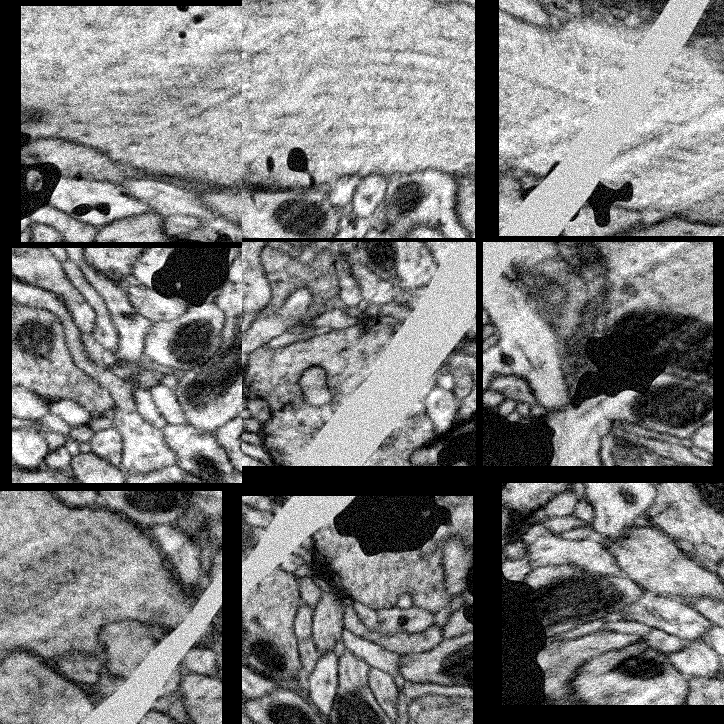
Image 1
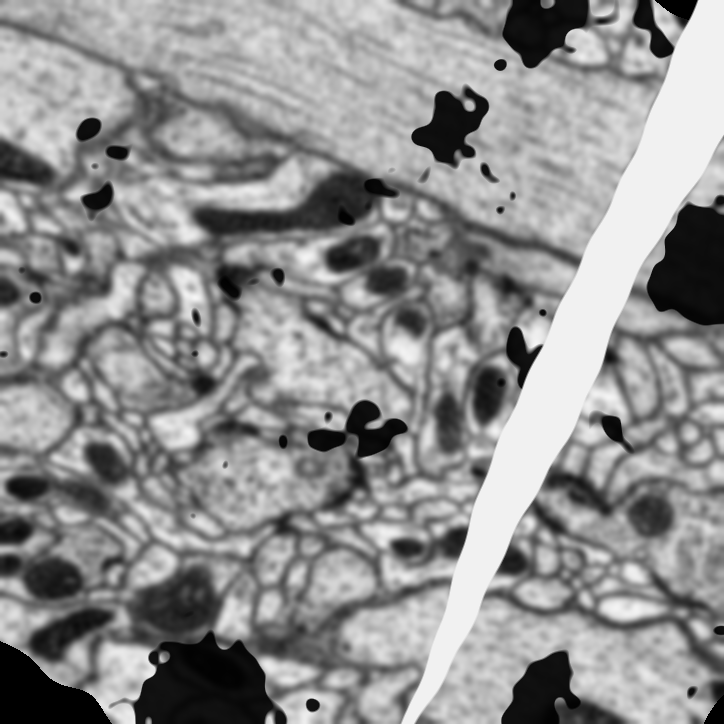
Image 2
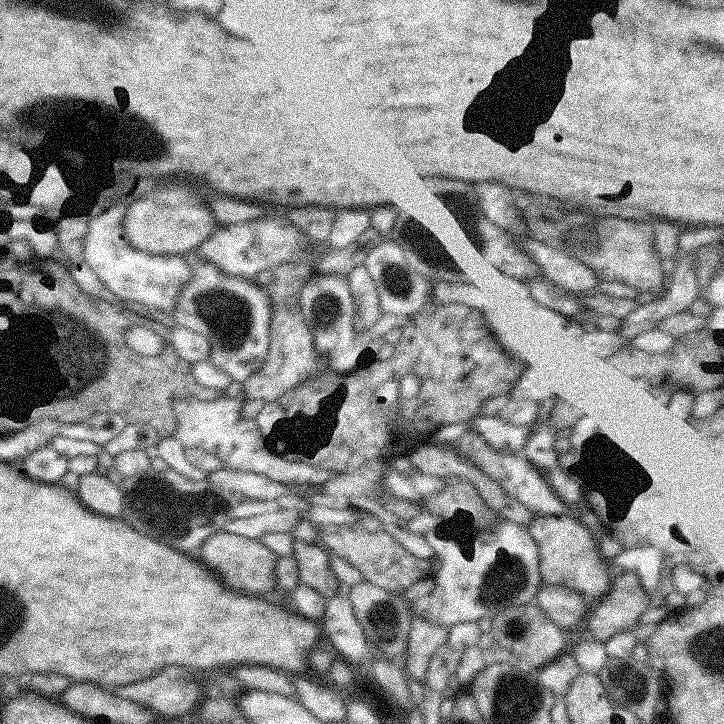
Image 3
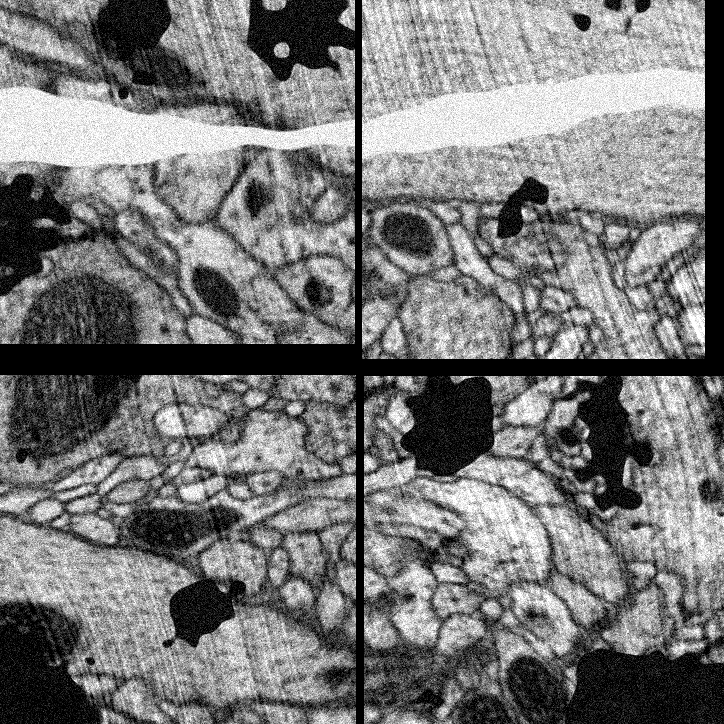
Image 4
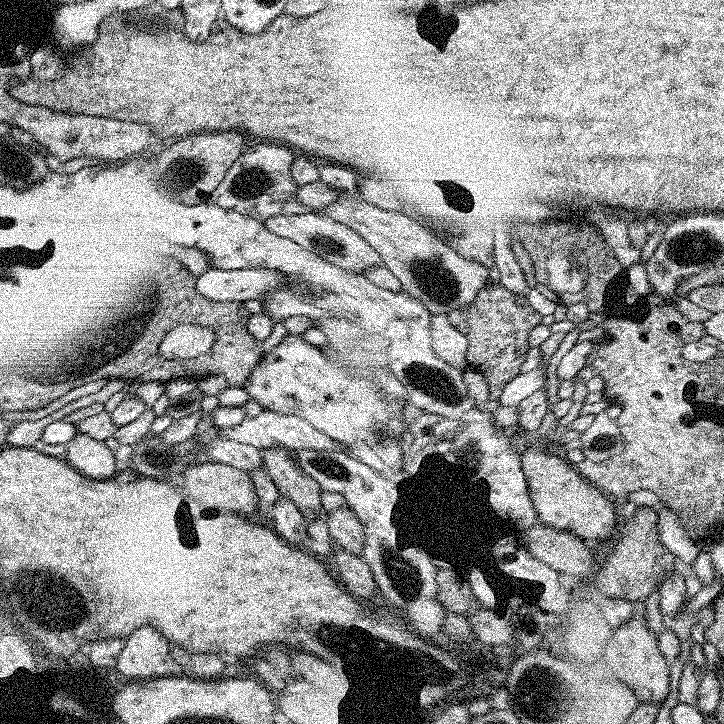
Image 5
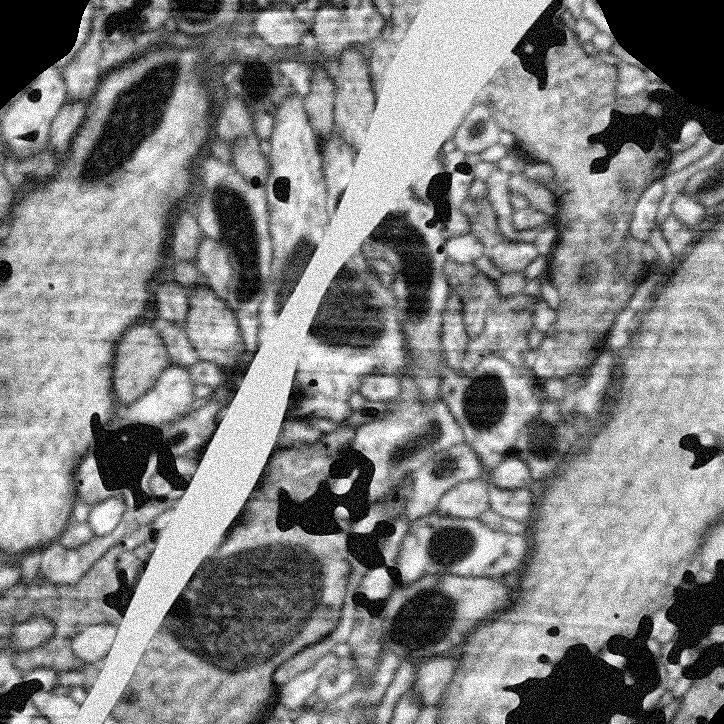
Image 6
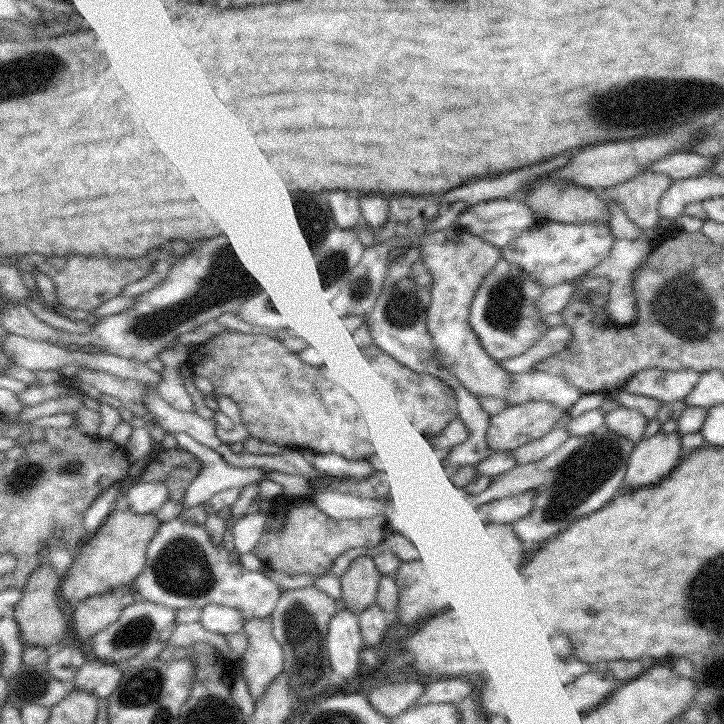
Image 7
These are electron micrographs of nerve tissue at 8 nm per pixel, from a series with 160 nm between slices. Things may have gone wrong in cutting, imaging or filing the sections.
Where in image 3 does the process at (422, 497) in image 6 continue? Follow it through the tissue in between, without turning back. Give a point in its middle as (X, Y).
(327, 302)

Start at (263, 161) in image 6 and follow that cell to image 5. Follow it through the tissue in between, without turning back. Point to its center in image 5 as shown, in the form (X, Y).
(456, 597)

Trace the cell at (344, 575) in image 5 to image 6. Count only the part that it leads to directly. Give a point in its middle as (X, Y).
(183, 246)

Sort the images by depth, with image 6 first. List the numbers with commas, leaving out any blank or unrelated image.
6, 5, 4, 3, 7, 2, 1

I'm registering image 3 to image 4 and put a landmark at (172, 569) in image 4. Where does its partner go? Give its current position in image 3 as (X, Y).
(166, 546)

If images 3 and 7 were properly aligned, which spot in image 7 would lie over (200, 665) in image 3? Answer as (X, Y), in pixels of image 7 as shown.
(465, 681)

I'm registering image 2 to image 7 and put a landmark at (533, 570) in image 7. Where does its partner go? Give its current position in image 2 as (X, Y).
(384, 603)

